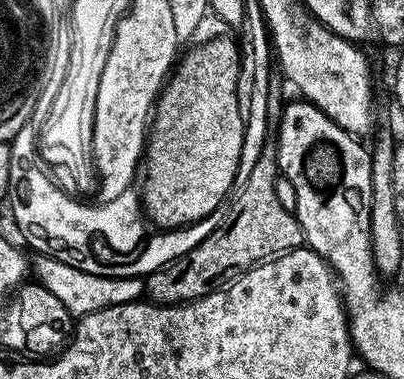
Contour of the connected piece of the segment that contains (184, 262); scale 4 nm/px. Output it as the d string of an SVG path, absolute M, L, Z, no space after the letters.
M266 144L261 150L259 160L255 160L251 176L247 176L247 184L239 187L236 191L237 199L235 194L228 203L223 224L219 224L219 228L215 228L215 232L211 232L207 240L191 248L191 252L148 275L144 279L144 297L159 306L194 302L196 298L207 296L213 290L222 289L234 278L241 277L246 270L272 260L278 254L302 249L305 246L305 233L297 222L296 213L283 208L283 204L279 204L279 196L275 196L278 177L277 147Z

